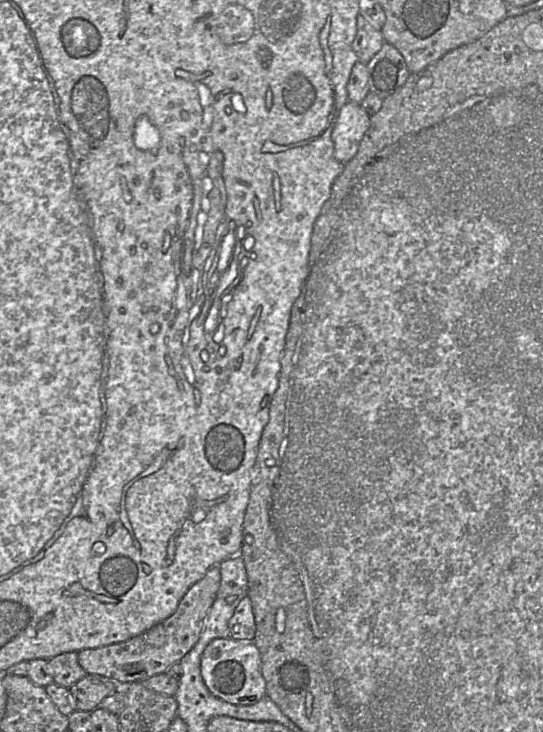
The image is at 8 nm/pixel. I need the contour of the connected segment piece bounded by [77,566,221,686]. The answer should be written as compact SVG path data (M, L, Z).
M213 566L201 580L189 588L170 617L124 642L77 652L80 666L87 674L107 677L119 686L144 681L157 674L165 673L173 664L179 663L199 640L220 582L219 566Z

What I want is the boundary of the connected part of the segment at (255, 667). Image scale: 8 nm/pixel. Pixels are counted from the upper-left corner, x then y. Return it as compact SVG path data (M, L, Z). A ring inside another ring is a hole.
M219 638L211 641L201 657L201 676L213 695L231 704L253 705L266 696L261 654L251 640Z

